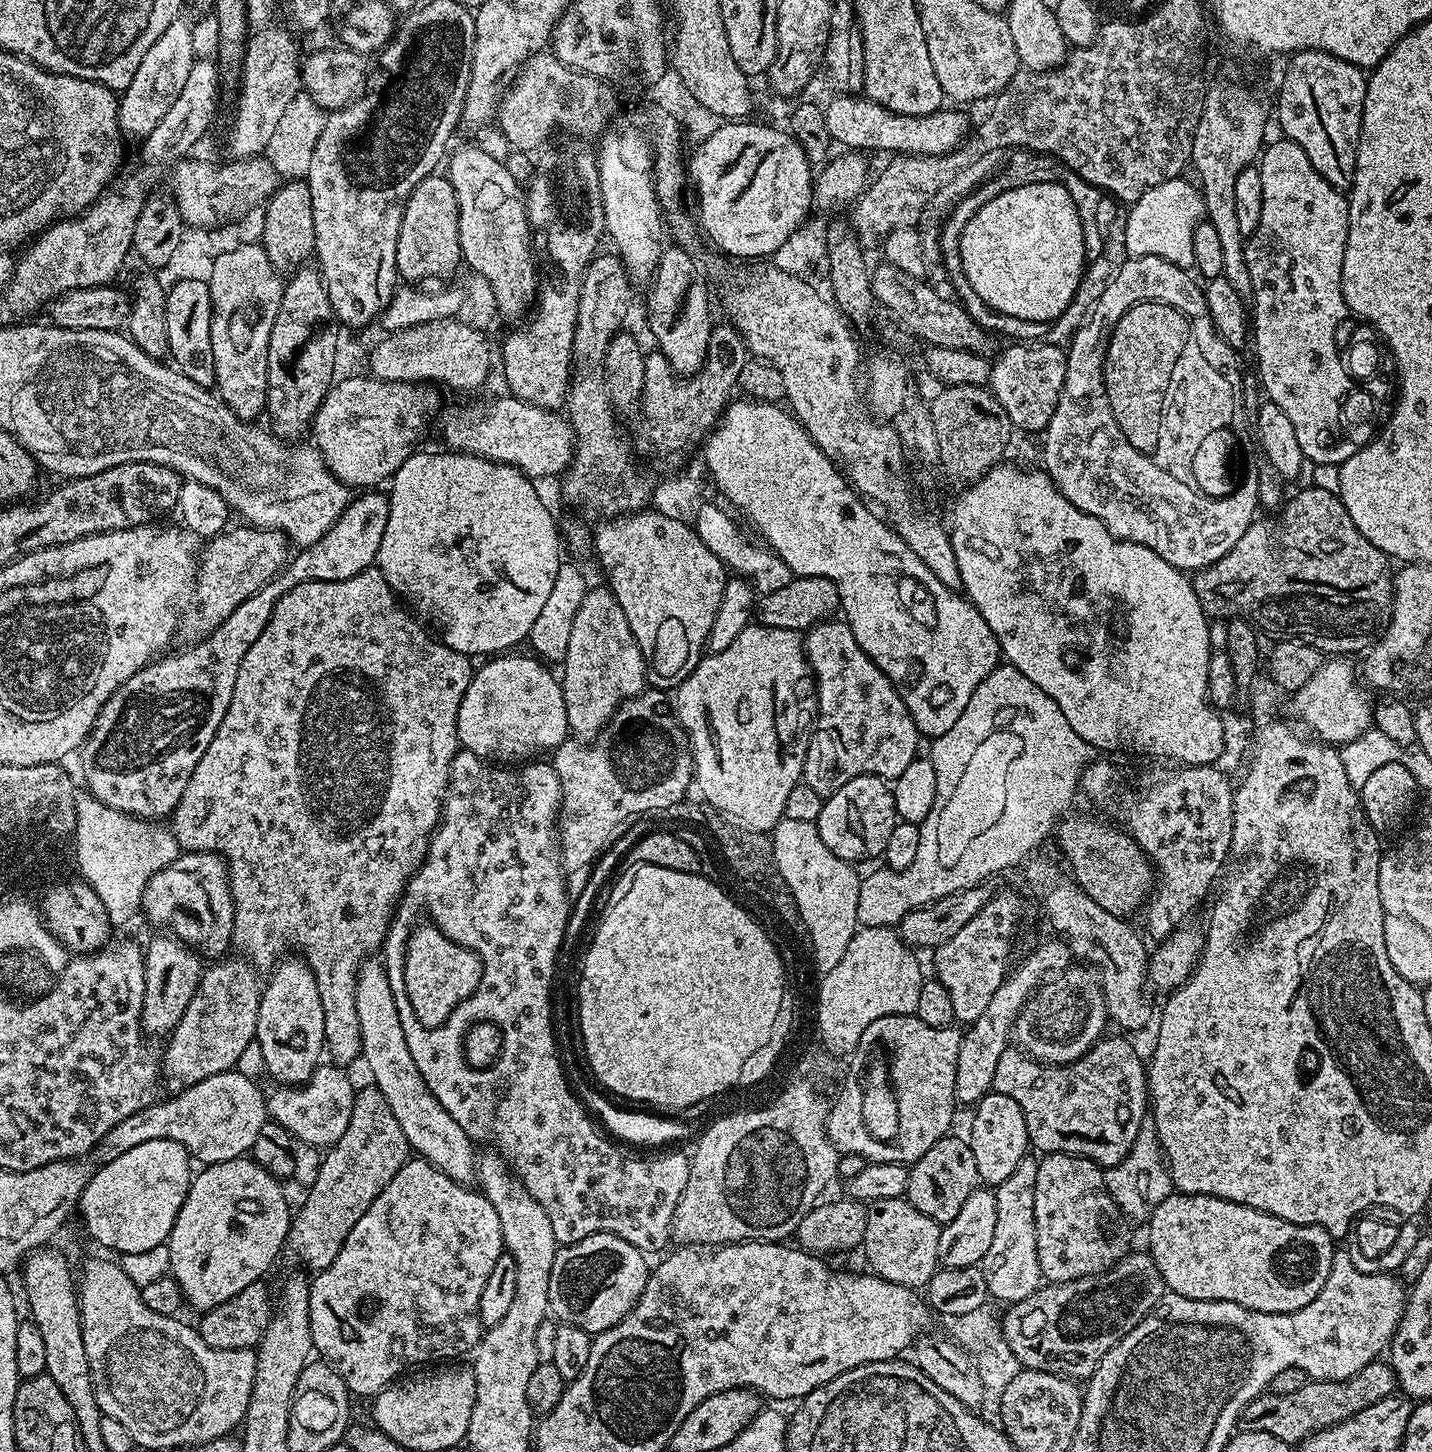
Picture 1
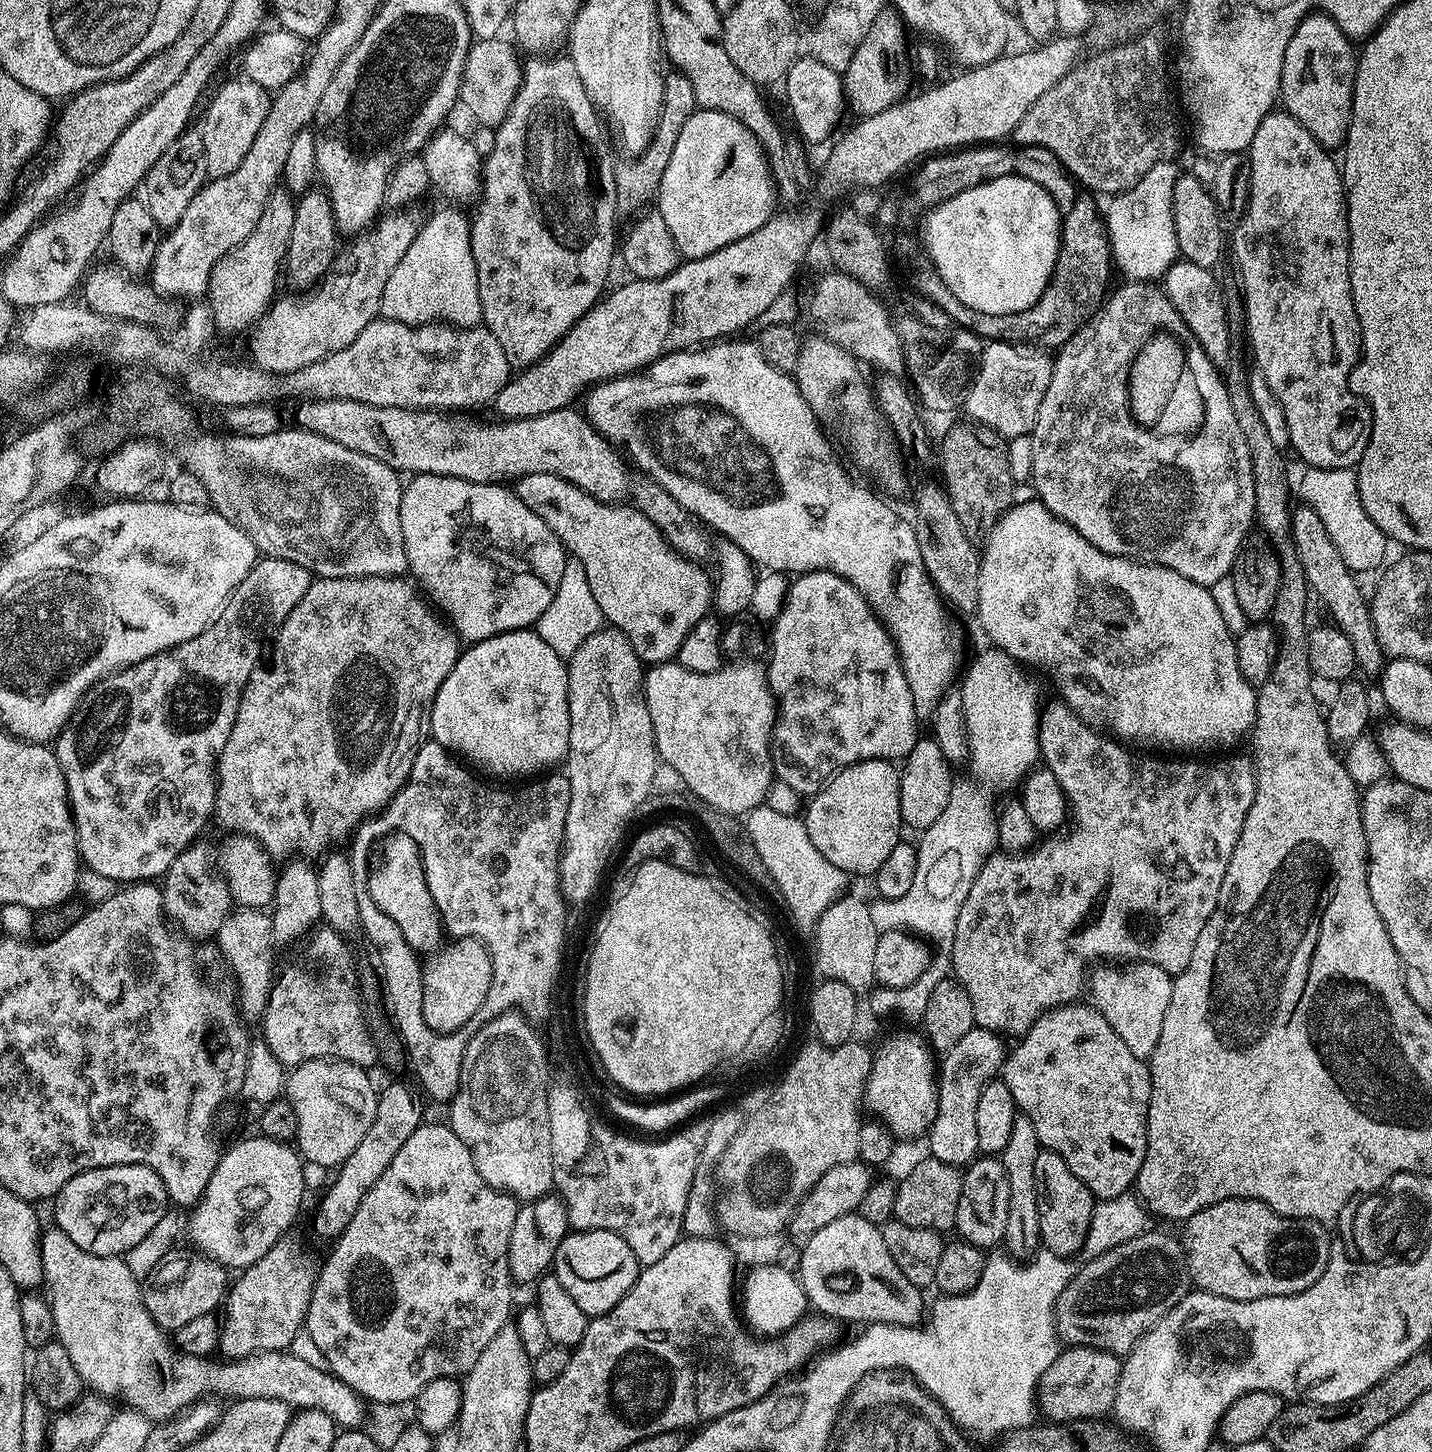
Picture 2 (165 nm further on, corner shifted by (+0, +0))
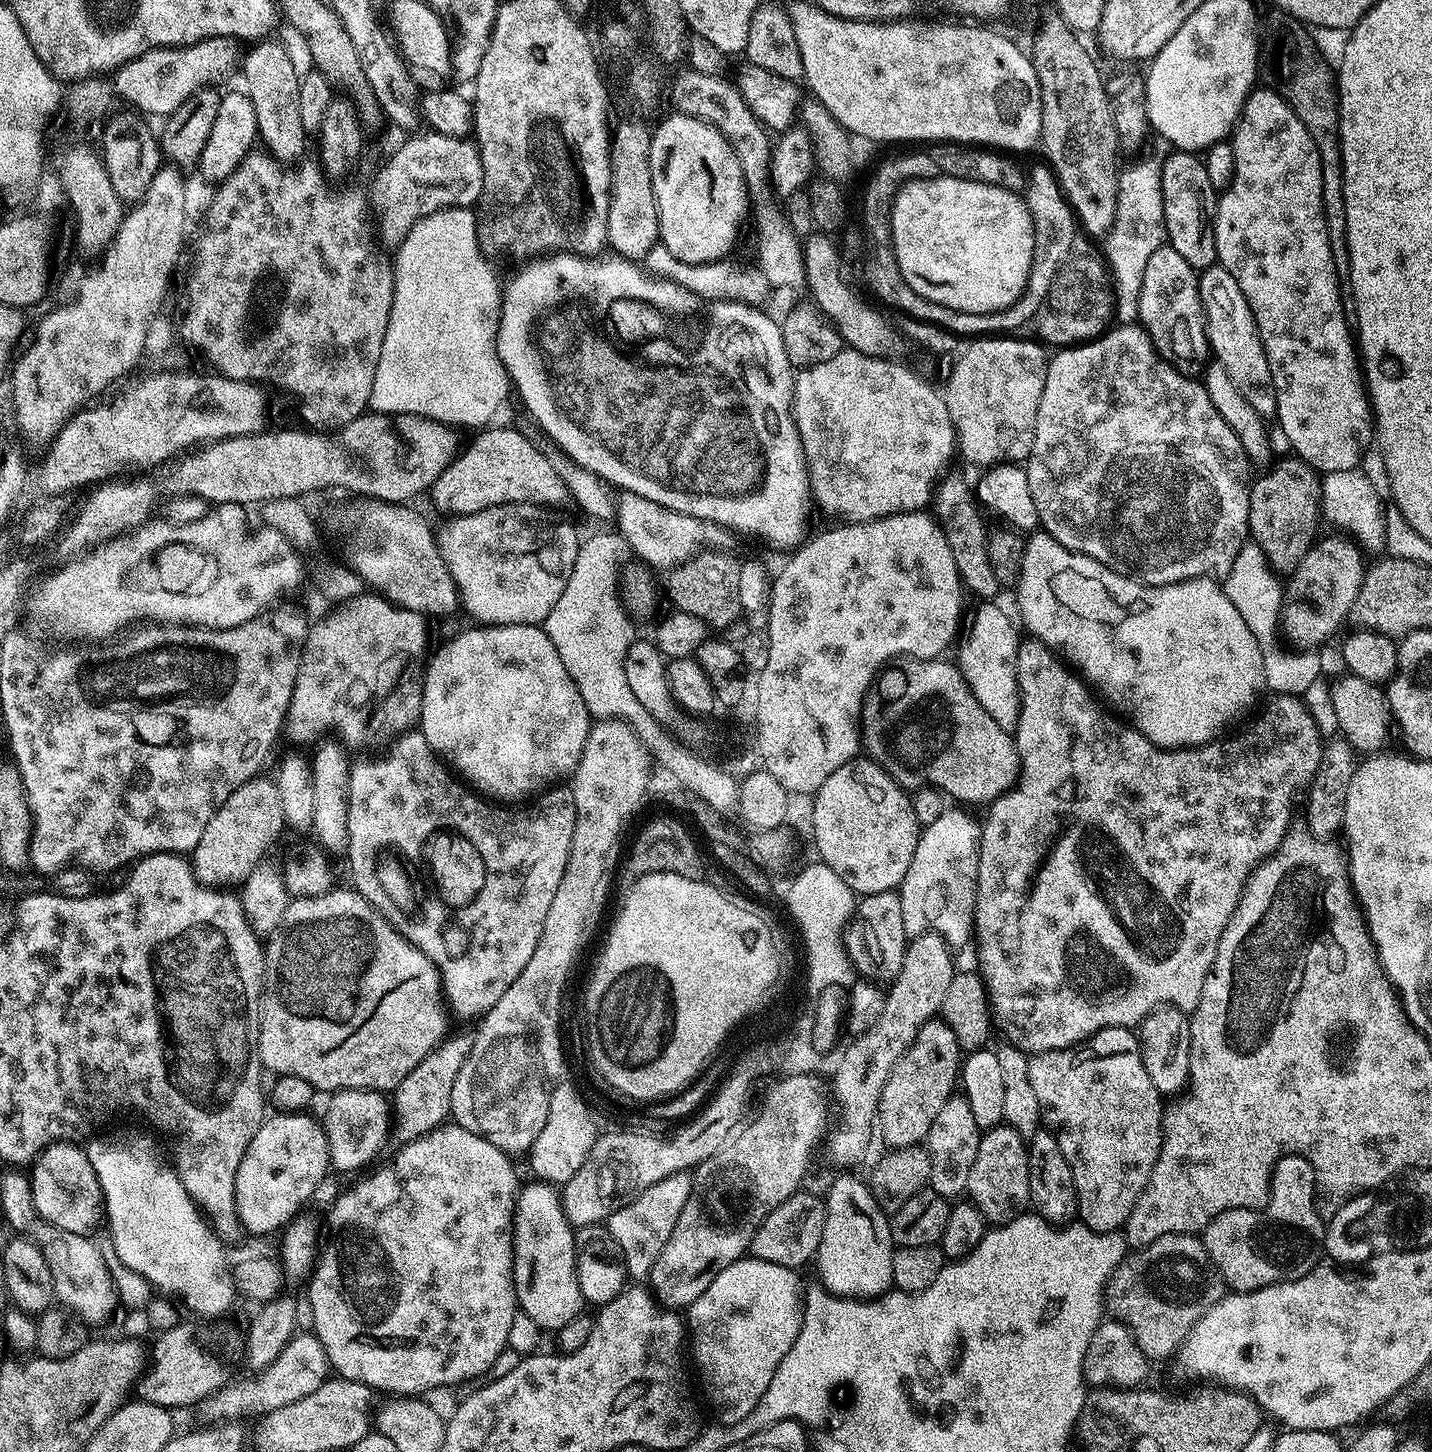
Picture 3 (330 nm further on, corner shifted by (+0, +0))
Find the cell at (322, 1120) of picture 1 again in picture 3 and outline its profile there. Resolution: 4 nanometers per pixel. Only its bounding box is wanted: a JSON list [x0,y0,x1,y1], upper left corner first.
[322,1088,390,1173]

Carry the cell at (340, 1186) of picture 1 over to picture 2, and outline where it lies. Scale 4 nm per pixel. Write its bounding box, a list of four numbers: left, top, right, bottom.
[218,1238,317,1360]

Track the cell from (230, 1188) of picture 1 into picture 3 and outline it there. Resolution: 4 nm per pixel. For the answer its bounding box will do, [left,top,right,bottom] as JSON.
[234,1112,329,1236]

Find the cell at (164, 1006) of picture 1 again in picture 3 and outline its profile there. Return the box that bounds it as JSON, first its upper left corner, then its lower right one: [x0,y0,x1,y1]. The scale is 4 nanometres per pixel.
[190,778,286,889]

